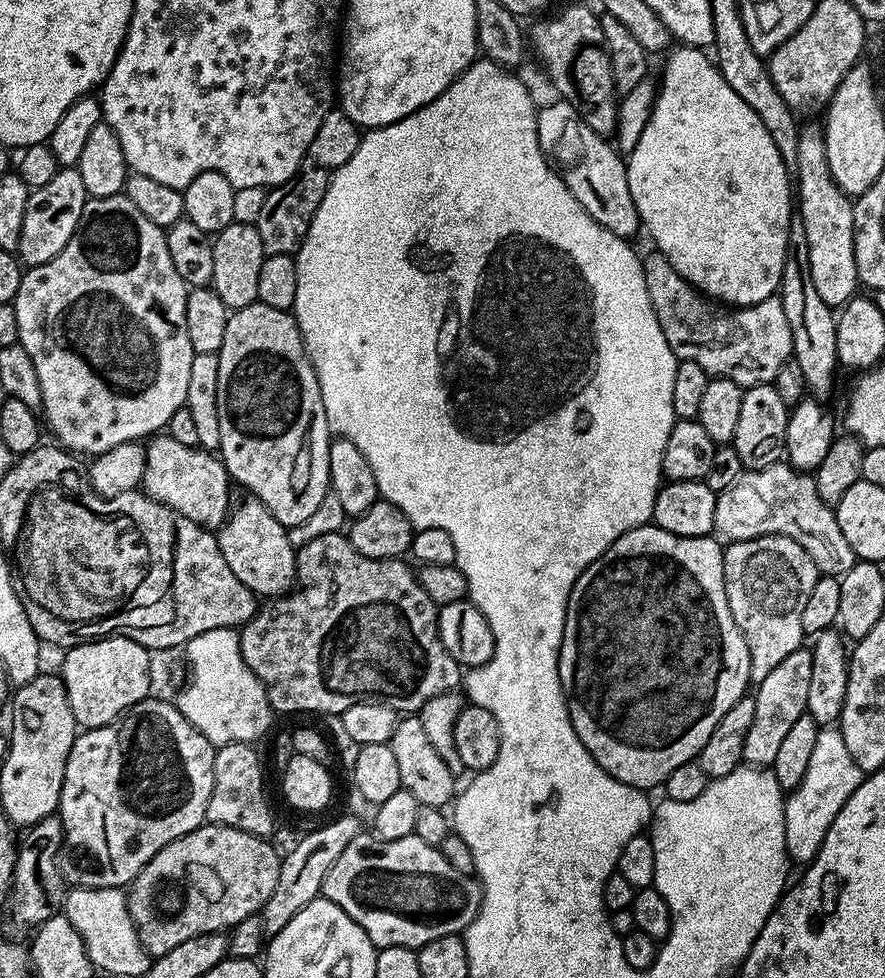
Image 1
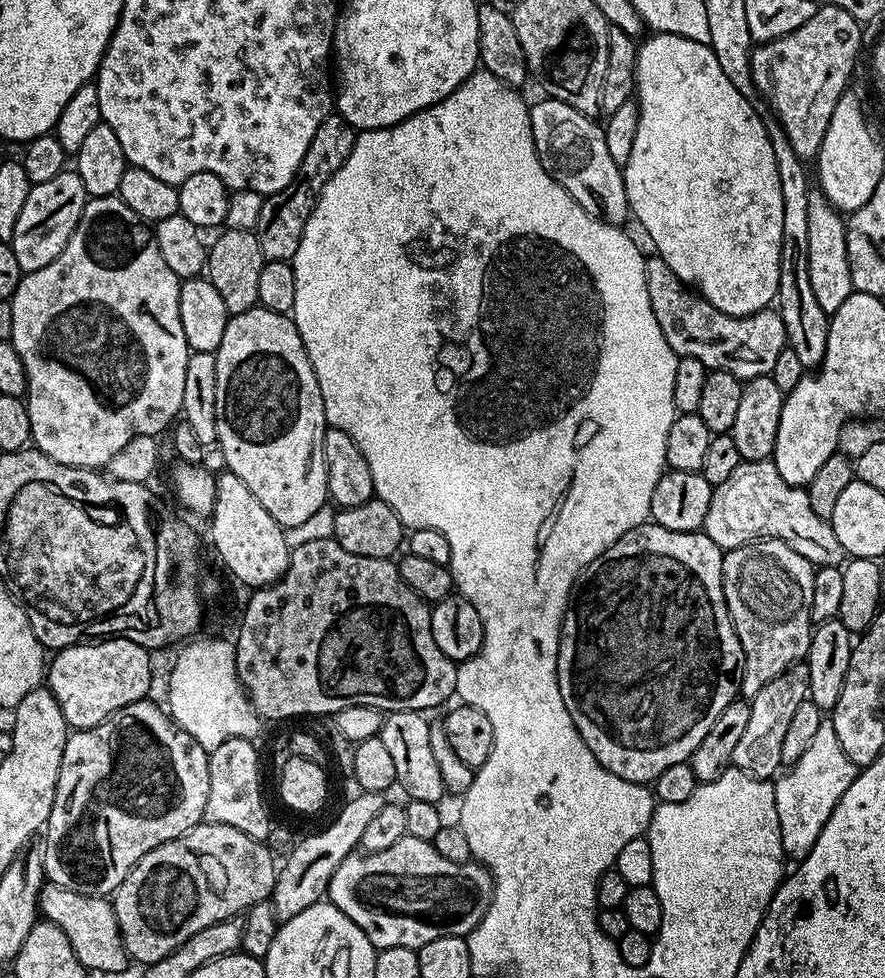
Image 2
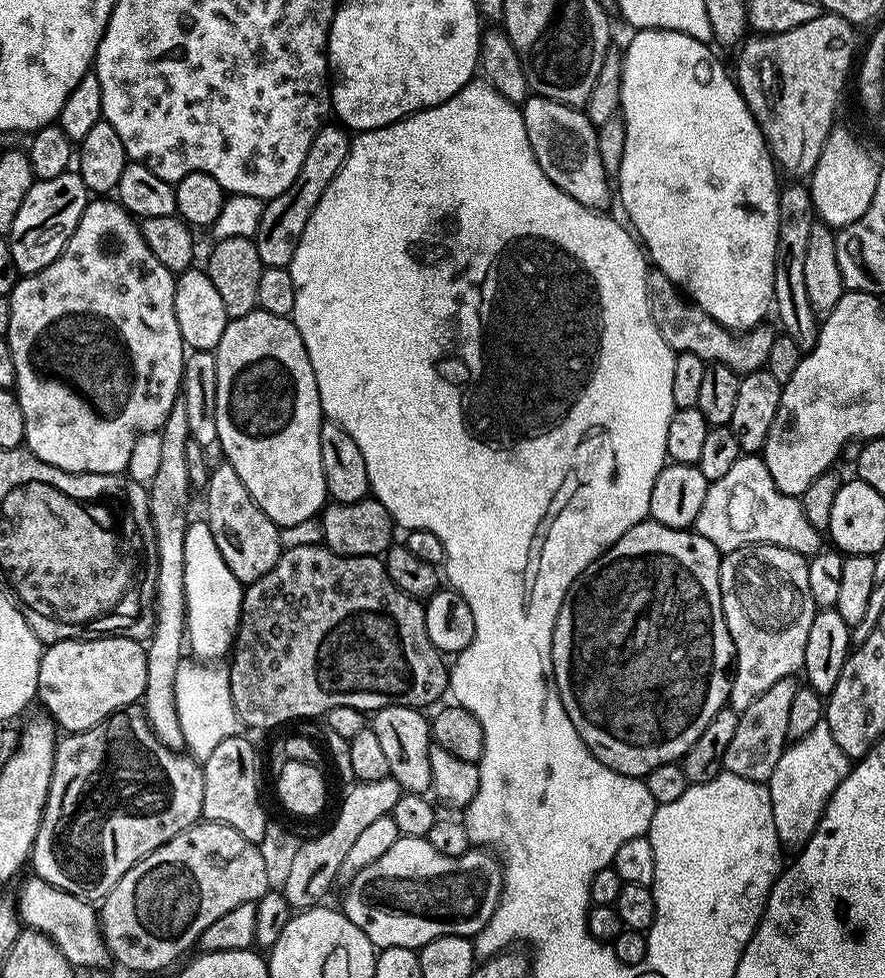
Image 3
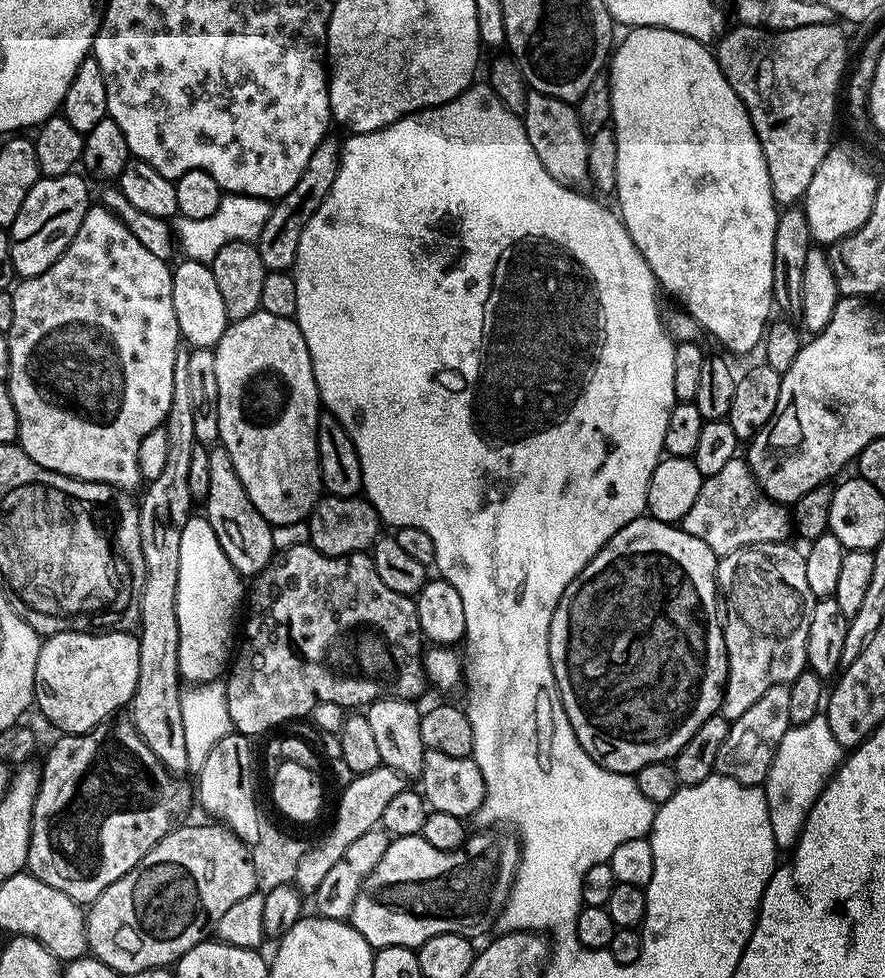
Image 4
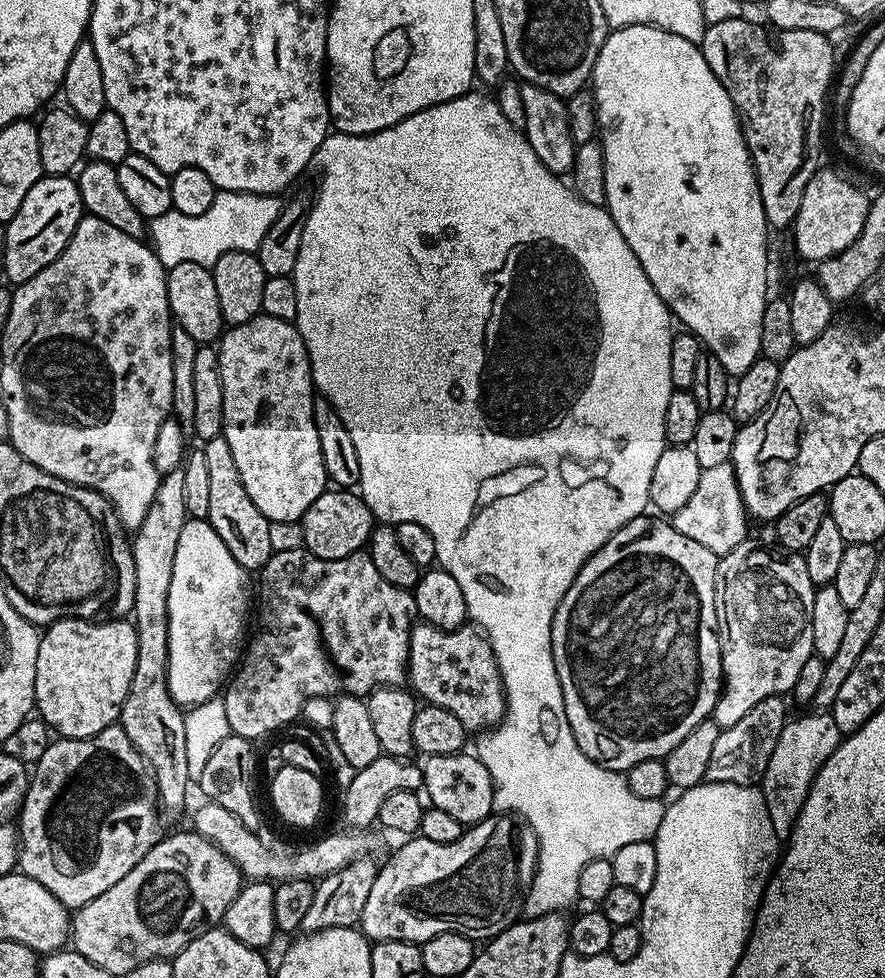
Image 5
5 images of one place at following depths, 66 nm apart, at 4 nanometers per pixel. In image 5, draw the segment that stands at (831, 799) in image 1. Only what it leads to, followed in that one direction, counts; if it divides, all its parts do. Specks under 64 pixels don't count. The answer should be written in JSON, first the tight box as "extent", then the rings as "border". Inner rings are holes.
{"extent":[762,715,842,838],"border":[[[831,715],[824,716],[800,716],[797,720],[789,719],[784,729],[778,734],[774,750],[768,759],[768,765],[762,777],[762,791],[766,798],[766,810],[770,810],[770,822],[774,822],[776,835],[784,838],[792,830],[792,823],[796,821],[796,815],[802,810],[802,806],[808,797],[810,786],[818,774],[818,770],[834,754],[834,750],[840,744],[842,733],[840,727],[832,721]]]}

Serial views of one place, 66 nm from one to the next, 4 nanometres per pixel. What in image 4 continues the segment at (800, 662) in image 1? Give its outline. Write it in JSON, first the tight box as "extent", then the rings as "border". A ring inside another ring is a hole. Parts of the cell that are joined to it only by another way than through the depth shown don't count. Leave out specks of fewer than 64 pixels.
{"extent":[716,684,790,785],"border":[[[779,684],[766,690],[766,694],[762,694],[762,698],[758,698],[758,702],[754,702],[754,706],[750,706],[750,710],[742,714],[742,718],[731,721],[728,725],[726,742],[722,742],[722,750],[718,750],[716,772],[743,784],[763,785],[770,770],[770,762],[774,762],[778,742],[782,742],[782,734],[786,734],[790,727],[789,706],[788,685]]]}

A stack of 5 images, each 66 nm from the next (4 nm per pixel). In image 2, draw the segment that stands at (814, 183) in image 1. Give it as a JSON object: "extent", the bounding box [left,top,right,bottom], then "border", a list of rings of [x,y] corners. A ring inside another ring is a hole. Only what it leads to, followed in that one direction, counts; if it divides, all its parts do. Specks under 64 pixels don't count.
{"extent":[808,190,854,313],"border":[[[814,190],[810,194],[808,208],[808,236],[810,238],[810,290],[814,290],[814,299],[826,313],[834,313],[842,302],[854,291],[850,282],[850,258],[846,258],[846,220],[824,193]]]}

